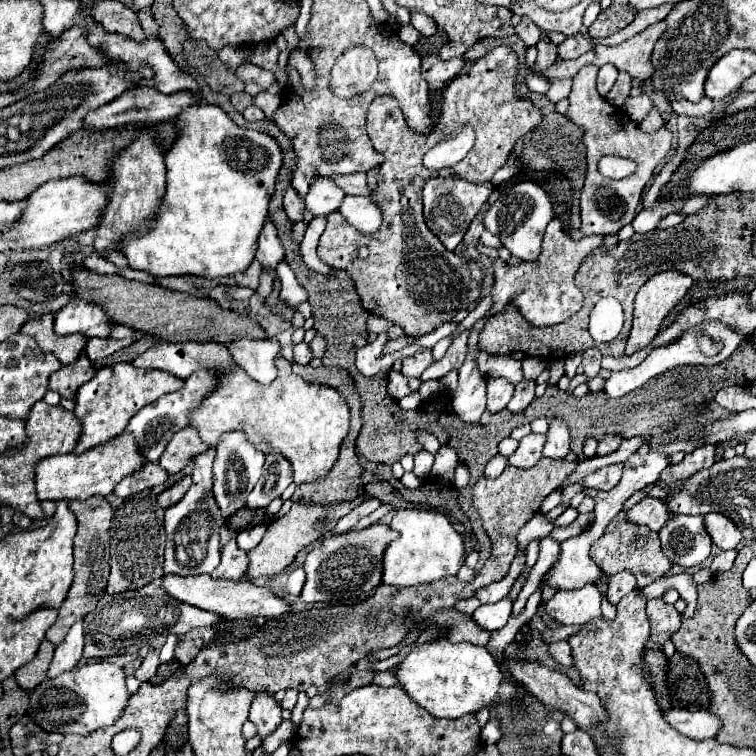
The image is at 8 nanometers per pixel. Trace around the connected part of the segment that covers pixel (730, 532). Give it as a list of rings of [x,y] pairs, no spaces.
[[[715,512],[705,516],[705,530],[711,536],[713,544],[717,544],[721,550],[737,548],[737,544],[743,538],[739,528],[729,518],[725,518],[721,514],[715,514]]]

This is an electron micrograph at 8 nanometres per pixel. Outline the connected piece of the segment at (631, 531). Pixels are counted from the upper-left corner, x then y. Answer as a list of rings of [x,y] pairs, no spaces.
[[[625,510],[619,512],[619,516],[615,516],[609,522],[609,526],[605,528],[605,534],[591,546],[591,560],[605,574],[615,574],[615,572],[621,572],[621,570],[633,572],[635,578],[637,578],[637,588],[645,588],[645,586],[649,586],[651,582],[655,582],[657,578],[661,578],[669,572],[671,560],[665,558],[665,554],[661,552],[657,532],[649,530],[647,526],[629,524],[623,514],[625,514]]]

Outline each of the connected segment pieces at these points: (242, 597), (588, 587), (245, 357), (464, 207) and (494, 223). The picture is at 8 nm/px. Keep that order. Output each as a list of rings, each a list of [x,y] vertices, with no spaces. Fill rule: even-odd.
[[[201,574],[201,576],[165,576],[163,578],[163,588],[165,588],[165,592],[169,592],[179,602],[197,606],[201,610],[217,612],[219,616],[229,618],[229,620],[255,618],[255,616],[281,618],[289,610],[289,604],[285,600],[271,594],[269,588],[255,586],[249,580],[215,580],[209,574]]]
[[[585,584],[579,590],[557,592],[543,604],[543,612],[557,624],[585,624],[601,616],[601,594],[595,584]]]
[[[239,338],[227,342],[225,346],[229,348],[233,362],[261,384],[269,384],[277,376],[277,368],[273,364],[275,356],[281,350],[277,340]]]
[[[437,176],[425,184],[425,222],[447,250],[455,250],[455,246],[463,240],[471,220],[481,212],[491,192],[493,192],[491,182],[473,184],[463,178]]]
[[[533,182],[515,184],[509,194],[501,196],[485,214],[485,228],[501,238],[501,244],[519,260],[537,260],[541,254],[541,242],[545,226],[553,218],[551,200],[545,190]]]

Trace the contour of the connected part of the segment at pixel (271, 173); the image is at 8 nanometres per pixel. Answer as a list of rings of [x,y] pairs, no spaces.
[[[207,102],[185,108],[173,120],[173,128],[177,138],[165,150],[167,186],[161,206],[149,228],[129,232],[123,240],[119,240],[119,252],[127,258],[131,268],[145,270],[151,276],[193,274],[219,278],[247,270],[255,258],[257,236],[261,232],[261,224],[267,220],[267,204],[273,194],[277,172],[281,168],[279,144],[267,134],[237,126],[219,106]]]

